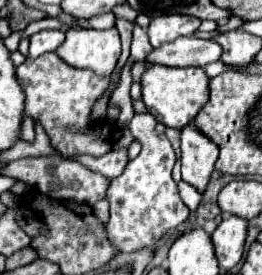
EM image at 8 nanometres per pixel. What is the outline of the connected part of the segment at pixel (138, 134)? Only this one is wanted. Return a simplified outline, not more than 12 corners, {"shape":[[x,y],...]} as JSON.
{"shape":[[152,114],[128,128],[142,152],[110,182],[106,234],[120,252],[156,244],[190,214],[174,150]]}

